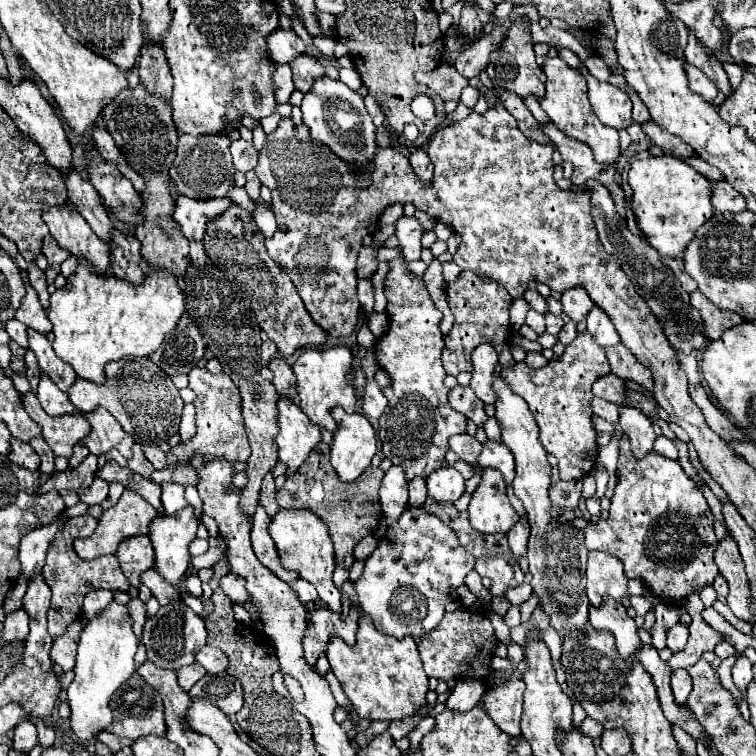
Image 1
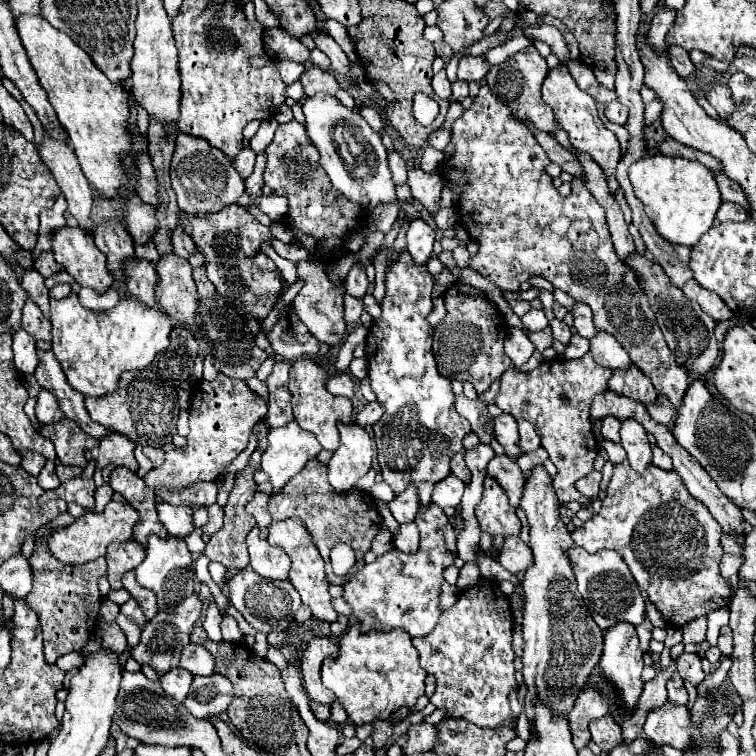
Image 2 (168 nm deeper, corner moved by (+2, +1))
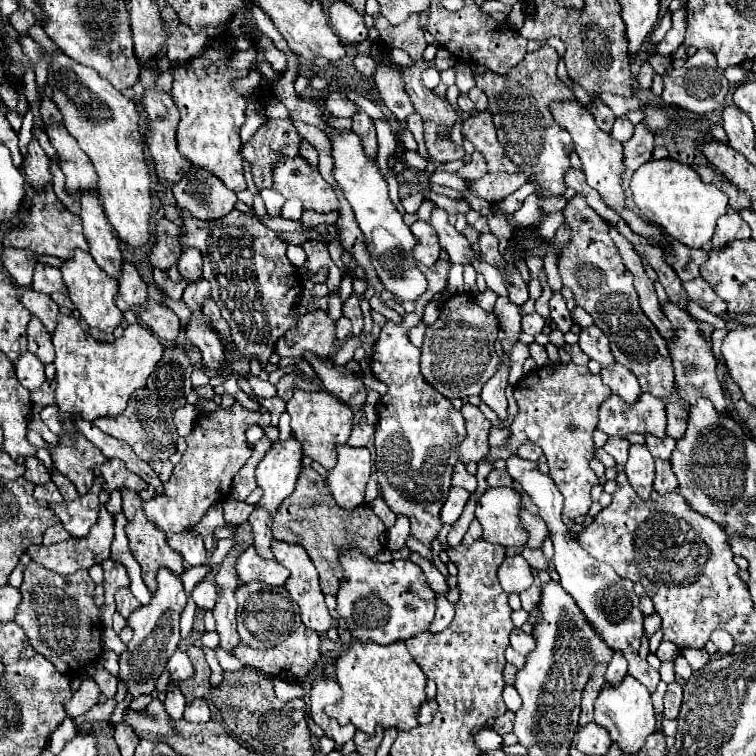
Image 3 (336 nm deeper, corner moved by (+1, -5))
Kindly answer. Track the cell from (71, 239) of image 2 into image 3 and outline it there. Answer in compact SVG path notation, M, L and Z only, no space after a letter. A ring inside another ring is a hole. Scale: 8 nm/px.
M74 250L72 258L62 262L60 272L66 282L70 300L74 302L74 306L78 308L82 318L88 322L88 326L98 328L102 332L112 332L122 320L122 312L114 300L114 296L118 292L118 282L110 274L104 274L104 270L100 270L100 266L94 262L94 258L84 250Z

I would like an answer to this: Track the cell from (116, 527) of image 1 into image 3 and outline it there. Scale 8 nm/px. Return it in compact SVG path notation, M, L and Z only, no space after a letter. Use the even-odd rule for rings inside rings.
M100 506L100 520L96 526L92 526L92 530L88 532L88 538L70 538L66 542L58 542L58 544L50 544L50 546L30 546L28 554L32 556L32 560L36 560L38 564L46 566L48 570L56 572L56 574L74 574L80 568L90 568L94 564L102 564L108 556L110 556L110 544L114 540L114 516L106 510L106 506Z

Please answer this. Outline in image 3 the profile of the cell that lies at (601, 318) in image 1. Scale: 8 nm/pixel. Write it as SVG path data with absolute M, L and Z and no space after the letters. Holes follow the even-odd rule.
M614 362L612 366L602 368L600 376L602 376L604 384L608 384L610 390L612 390L614 394L618 394L618 396L620 396L624 402L628 402L628 404L636 402L638 396L642 394L636 376L634 376L626 366L620 366L618 362Z

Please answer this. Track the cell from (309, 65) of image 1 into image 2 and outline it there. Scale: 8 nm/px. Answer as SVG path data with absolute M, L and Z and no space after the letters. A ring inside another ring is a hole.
M309 66L301 74L301 84L303 84L307 96L315 96L315 94L331 94L331 96L335 96L341 90L335 76L331 72L325 72L325 70L317 68L317 66Z

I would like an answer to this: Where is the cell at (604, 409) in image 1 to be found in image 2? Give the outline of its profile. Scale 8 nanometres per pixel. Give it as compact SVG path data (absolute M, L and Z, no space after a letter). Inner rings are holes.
M607 416L607 418L603 418L603 426L601 426L601 434L603 434L603 438L605 440L609 440L609 442L621 442L619 440L619 428L621 428L621 422L619 420L615 420L613 416Z

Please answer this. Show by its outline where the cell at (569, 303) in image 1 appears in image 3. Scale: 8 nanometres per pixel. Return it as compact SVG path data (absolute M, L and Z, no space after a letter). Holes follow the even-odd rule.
M588 326L580 330L580 340L578 346L596 362L600 362L602 366L608 366L614 362L614 356L610 352L608 346L608 338L604 336L604 332L600 332L600 328L596 326Z

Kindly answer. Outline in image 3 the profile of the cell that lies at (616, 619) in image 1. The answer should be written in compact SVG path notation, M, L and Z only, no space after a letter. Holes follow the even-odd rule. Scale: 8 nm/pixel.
M630 674L624 676L624 682L620 682L620 686L616 686L616 690L612 690L612 686L602 688L602 692L600 692L600 696L596 698L596 704L594 704L594 720L610 732L612 740L626 754L634 754L636 750L640 750L646 736L656 730L656 718L654 718L650 692L646 690L646 686L642 686Z

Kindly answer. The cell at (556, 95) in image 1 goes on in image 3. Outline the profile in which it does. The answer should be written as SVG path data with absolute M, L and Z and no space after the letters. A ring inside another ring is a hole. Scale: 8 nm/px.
M572 100L572 102L552 102L550 110L552 110L552 116L556 118L556 122L558 122L560 126L564 126L564 128L570 132L570 136L572 136L572 140L574 140L574 150L576 150L576 154L578 154L580 160L582 160L582 170L584 170L584 174L586 174L588 186L596 188L596 190L600 192L602 200L604 200L612 210L616 210L616 212L624 218L624 222L628 222L628 226L630 226L636 234L640 234L640 236L644 236L644 238L648 238L648 236L658 236L660 230L658 230L656 226L652 226L652 222L642 220L640 216L636 216L634 212L630 212L630 210L626 208L626 204L624 204L624 192L622 192L622 188L620 188L620 174L622 174L622 170L624 170L624 164L622 164L622 158L624 158L622 144L616 142L608 132L600 130L600 128L596 126L596 120L592 118L590 110L588 110L586 106L582 106L580 102L576 102L576 100Z

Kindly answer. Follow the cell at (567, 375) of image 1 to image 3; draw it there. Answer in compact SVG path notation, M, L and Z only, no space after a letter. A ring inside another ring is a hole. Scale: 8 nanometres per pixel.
M574 362L570 364L548 364L542 368L536 368L534 372L526 374L516 386L514 386L514 400L518 404L518 414L512 424L512 436L504 446L498 450L490 450L488 460L498 460L498 458L508 458L514 450L518 450L520 444L524 442L536 442L548 460L550 466L550 476L564 494L564 518L578 518L586 516L590 510L590 488L598 484L598 476L590 470L590 460L594 458L594 442L592 442L592 432L598 422L598 408L600 404L610 396L608 386L604 386L602 378L598 374L592 374L588 366L578 366Z

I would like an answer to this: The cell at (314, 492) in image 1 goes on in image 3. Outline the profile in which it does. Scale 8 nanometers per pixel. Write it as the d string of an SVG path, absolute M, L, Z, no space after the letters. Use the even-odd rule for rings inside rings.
M306 466L302 470L292 496L278 506L272 522L272 534L276 540L304 546L320 574L322 592L332 596L336 596L336 590L340 590L340 554L344 554L344 550L356 546L356 550L364 550L364 554L372 558L386 548L386 528L382 520L368 506L358 506L356 510L344 510L336 506L332 494L312 466Z

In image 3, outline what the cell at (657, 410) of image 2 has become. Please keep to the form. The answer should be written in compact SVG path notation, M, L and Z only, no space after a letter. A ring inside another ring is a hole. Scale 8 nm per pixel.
M672 402L672 404L666 404L666 416L668 416L666 434L678 440L684 434L684 430L686 430L688 410L680 402Z

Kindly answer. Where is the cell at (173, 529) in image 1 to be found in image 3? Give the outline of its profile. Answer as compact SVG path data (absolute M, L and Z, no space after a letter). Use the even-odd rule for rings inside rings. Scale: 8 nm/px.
M160 570L156 576L156 594L152 594L146 606L140 606L130 618L128 624L134 628L134 638L128 642L128 650L120 654L120 678L126 680L128 692L136 698L140 694L150 694L158 676L162 674L166 662L178 648L178 620L186 608L188 598L182 584L182 578L176 578L170 570Z

